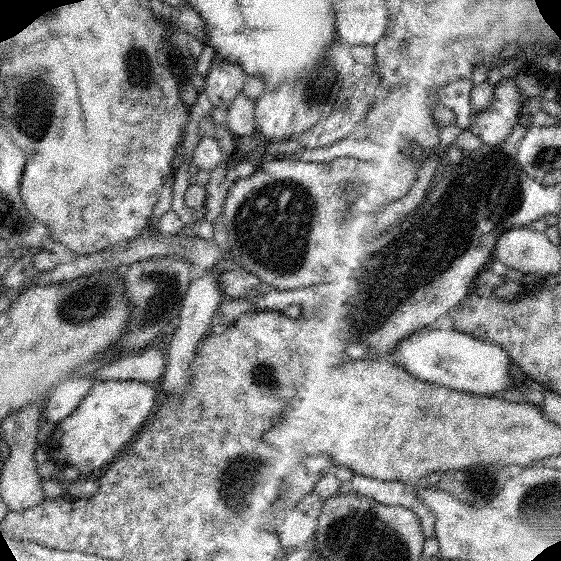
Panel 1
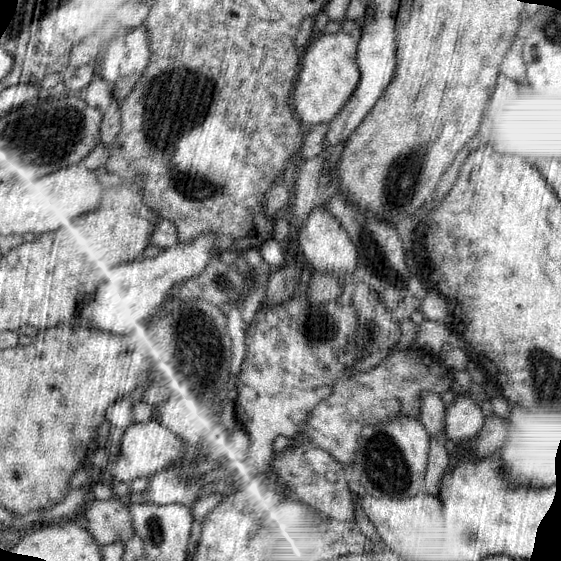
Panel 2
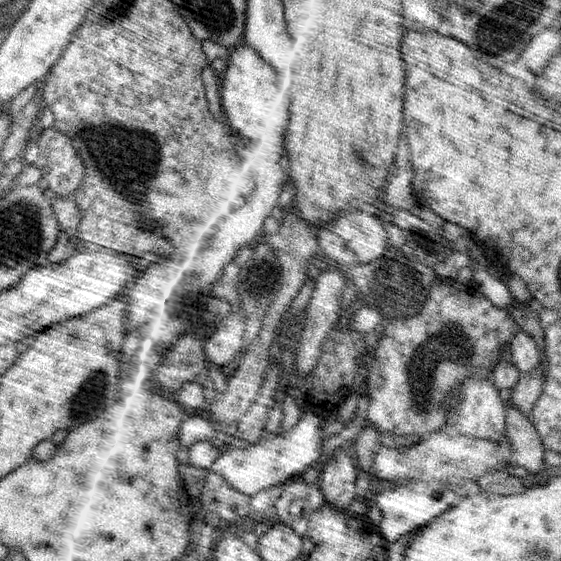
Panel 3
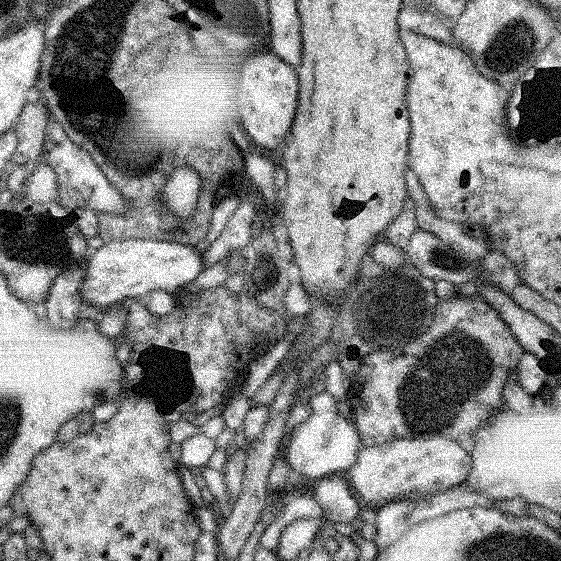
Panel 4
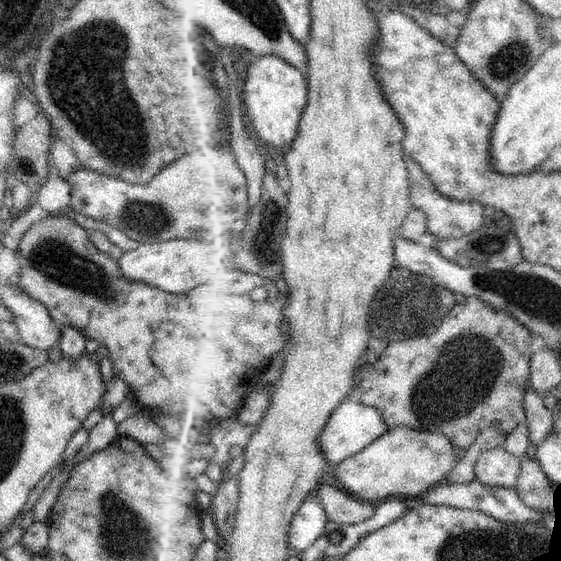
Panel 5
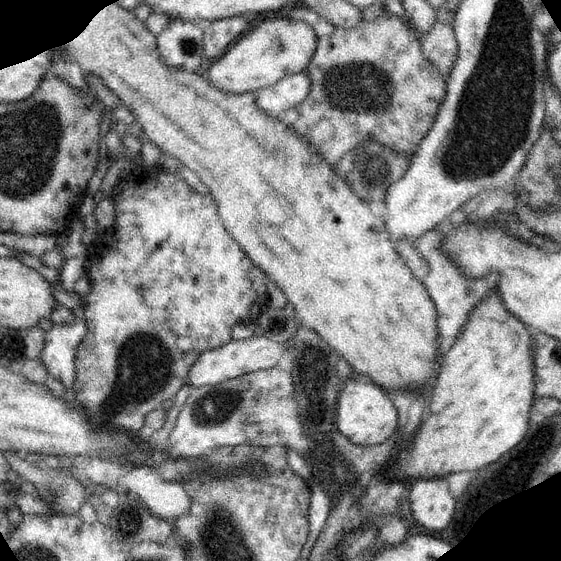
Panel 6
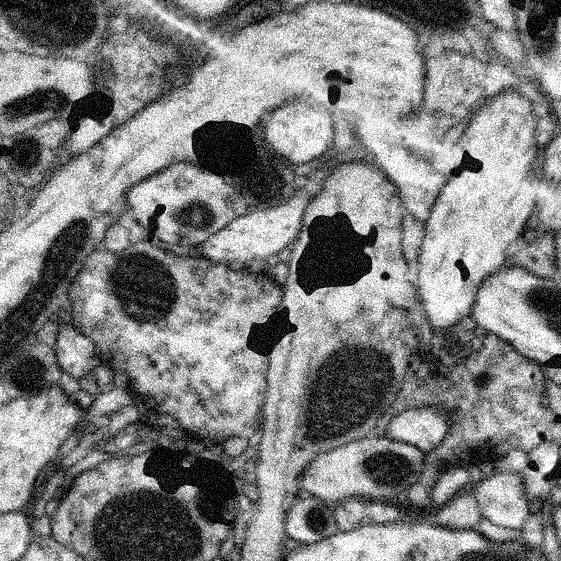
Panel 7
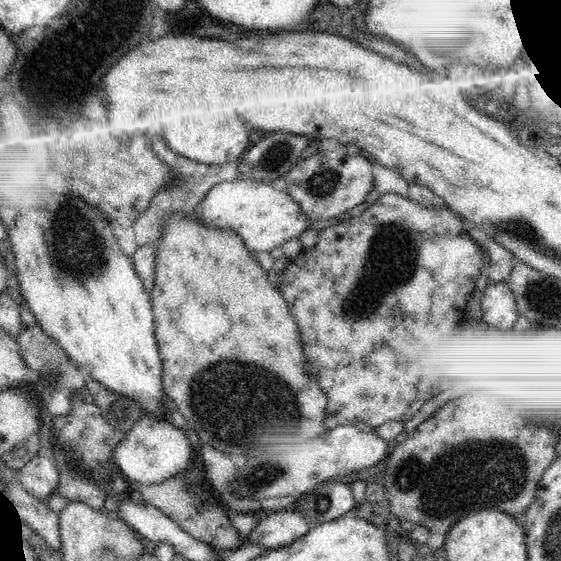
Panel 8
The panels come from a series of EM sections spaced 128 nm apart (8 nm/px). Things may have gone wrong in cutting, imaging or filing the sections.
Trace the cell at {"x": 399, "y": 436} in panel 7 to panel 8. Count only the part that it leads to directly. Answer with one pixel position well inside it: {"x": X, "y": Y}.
{"x": 156, "y": 451}

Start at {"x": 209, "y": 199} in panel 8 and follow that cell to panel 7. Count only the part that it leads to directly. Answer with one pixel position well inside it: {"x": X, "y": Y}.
{"x": 259, "y": 234}

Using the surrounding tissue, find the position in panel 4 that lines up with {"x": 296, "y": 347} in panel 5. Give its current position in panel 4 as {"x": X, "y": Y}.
{"x": 294, "y": 353}

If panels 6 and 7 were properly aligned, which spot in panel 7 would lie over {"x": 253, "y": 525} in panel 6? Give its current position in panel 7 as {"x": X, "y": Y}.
{"x": 137, "y": 78}

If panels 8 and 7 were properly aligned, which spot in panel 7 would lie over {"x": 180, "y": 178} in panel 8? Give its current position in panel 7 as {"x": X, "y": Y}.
{"x": 346, "y": 159}

